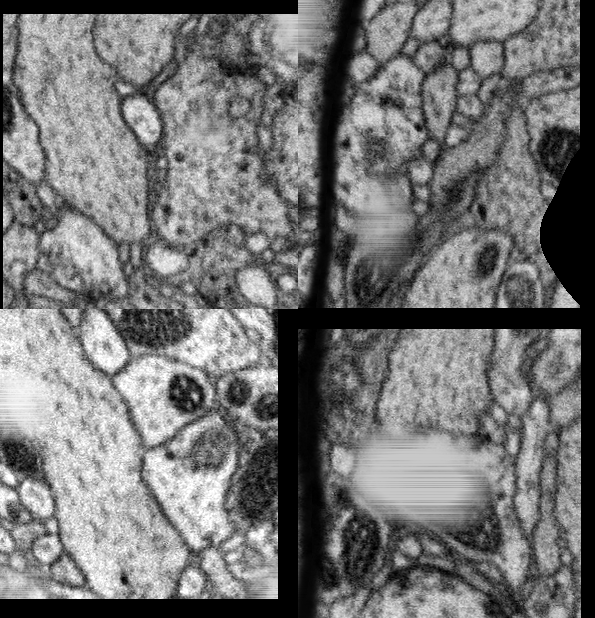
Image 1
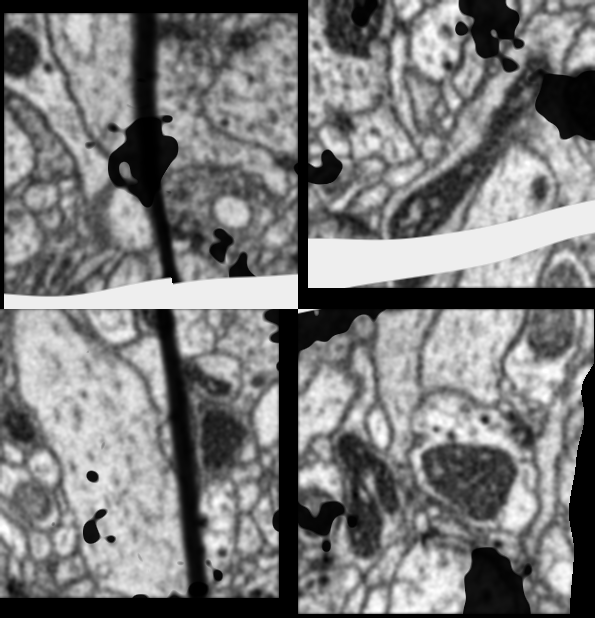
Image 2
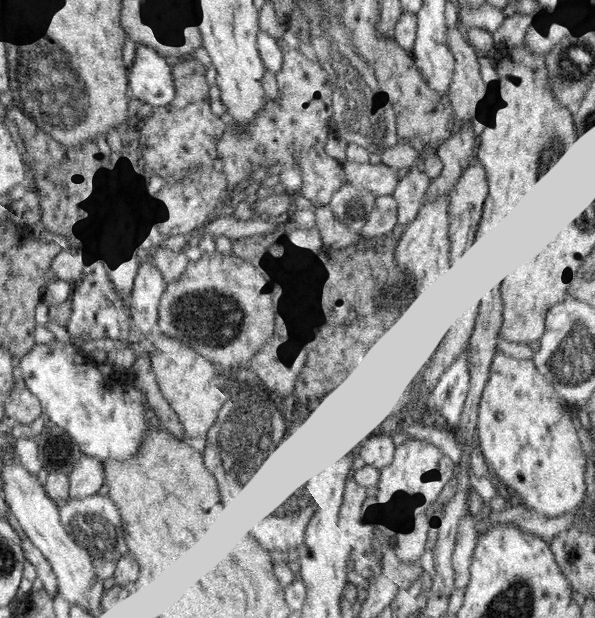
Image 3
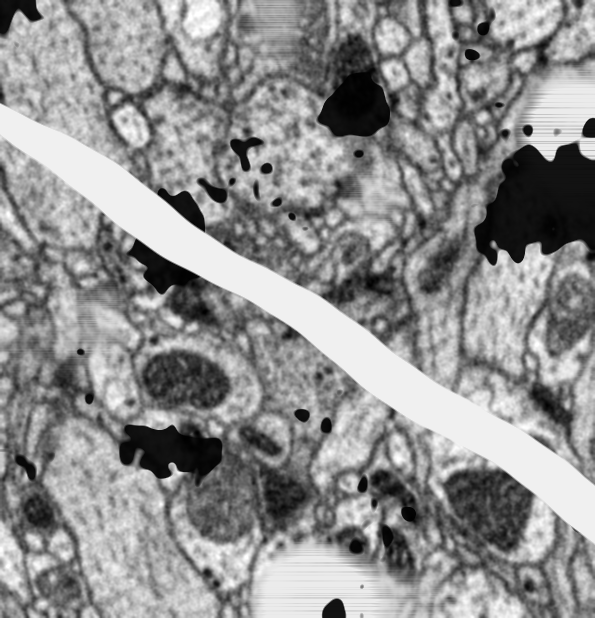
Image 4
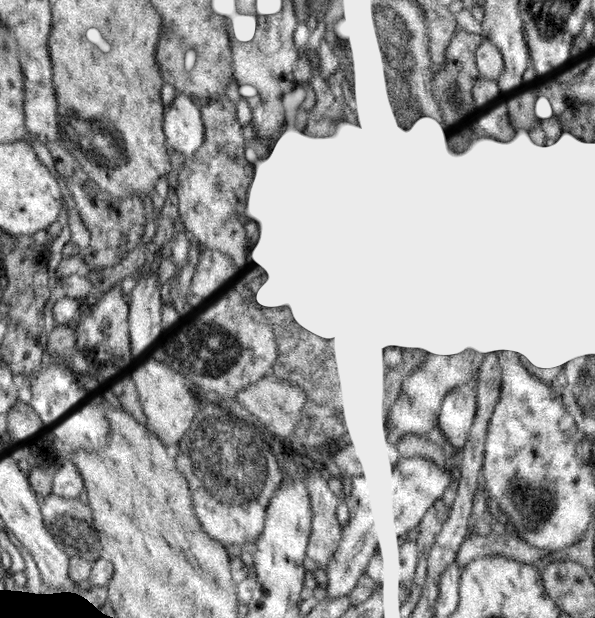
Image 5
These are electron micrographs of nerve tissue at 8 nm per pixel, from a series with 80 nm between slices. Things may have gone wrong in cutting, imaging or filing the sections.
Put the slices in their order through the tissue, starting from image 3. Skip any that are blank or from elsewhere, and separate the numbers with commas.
3, 5, 4, 2, 1

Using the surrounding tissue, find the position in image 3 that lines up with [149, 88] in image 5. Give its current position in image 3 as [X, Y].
[110, 43]

